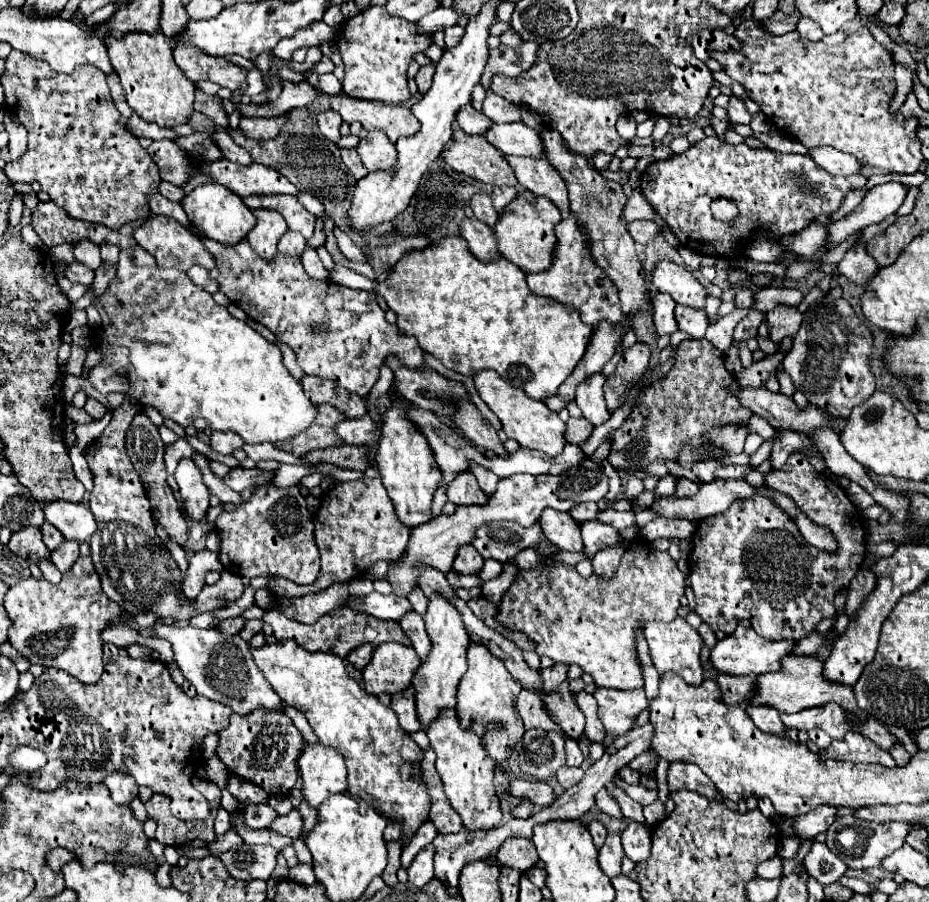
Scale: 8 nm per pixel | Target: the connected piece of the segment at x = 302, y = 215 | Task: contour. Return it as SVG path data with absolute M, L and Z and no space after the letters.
M266 195L266 197L244 197L242 199L248 209L276 209L278 213L282 213L282 217L288 223L288 229L302 233L306 239L312 237L314 233L314 223L316 217L310 215L304 205L300 205L300 201L296 197L288 197L288 195Z

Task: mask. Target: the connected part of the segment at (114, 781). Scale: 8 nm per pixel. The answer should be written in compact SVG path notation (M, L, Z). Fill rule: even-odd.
M110 773L104 781L116 803L128 803L138 795L138 785L126 773Z

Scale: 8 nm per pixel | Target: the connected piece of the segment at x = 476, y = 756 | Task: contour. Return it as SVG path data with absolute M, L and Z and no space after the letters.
M444 709L426 733L430 737L430 747L436 753L436 771L442 777L444 791L452 801L452 807L462 817L464 829L474 831L496 827L502 821L498 793L492 783L496 765L492 763L492 757L486 755L484 739L478 733L472 733L472 729L462 729L456 709Z

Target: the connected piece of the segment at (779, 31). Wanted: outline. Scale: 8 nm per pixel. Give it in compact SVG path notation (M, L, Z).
M774 13L770 19L760 21L760 25L764 25L764 29L768 29L768 33L776 33L776 35L784 35L788 31L796 29L796 21L798 21L800 13L792 13L792 15L784 15L784 13Z

